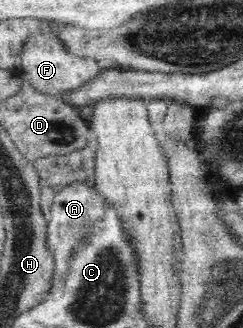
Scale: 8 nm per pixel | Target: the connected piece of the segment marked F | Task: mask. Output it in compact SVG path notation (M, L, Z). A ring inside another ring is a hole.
M31 36L21 52L22 68L18 75L24 82L28 82L37 92L51 97L65 92L73 92L87 82L95 80L99 75L98 61L89 58L75 58L63 48L55 36Z

